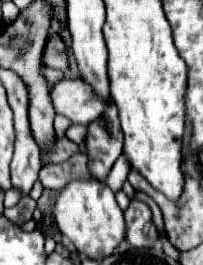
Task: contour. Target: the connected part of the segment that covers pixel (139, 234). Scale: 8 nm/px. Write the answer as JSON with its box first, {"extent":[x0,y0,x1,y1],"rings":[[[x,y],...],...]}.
{"extent":[125,199,157,247],"rings":[[[131,199],[131,205],[125,211],[127,221],[127,241],[133,247],[151,247],[157,241],[157,229],[153,225],[151,209],[147,203]]]}

